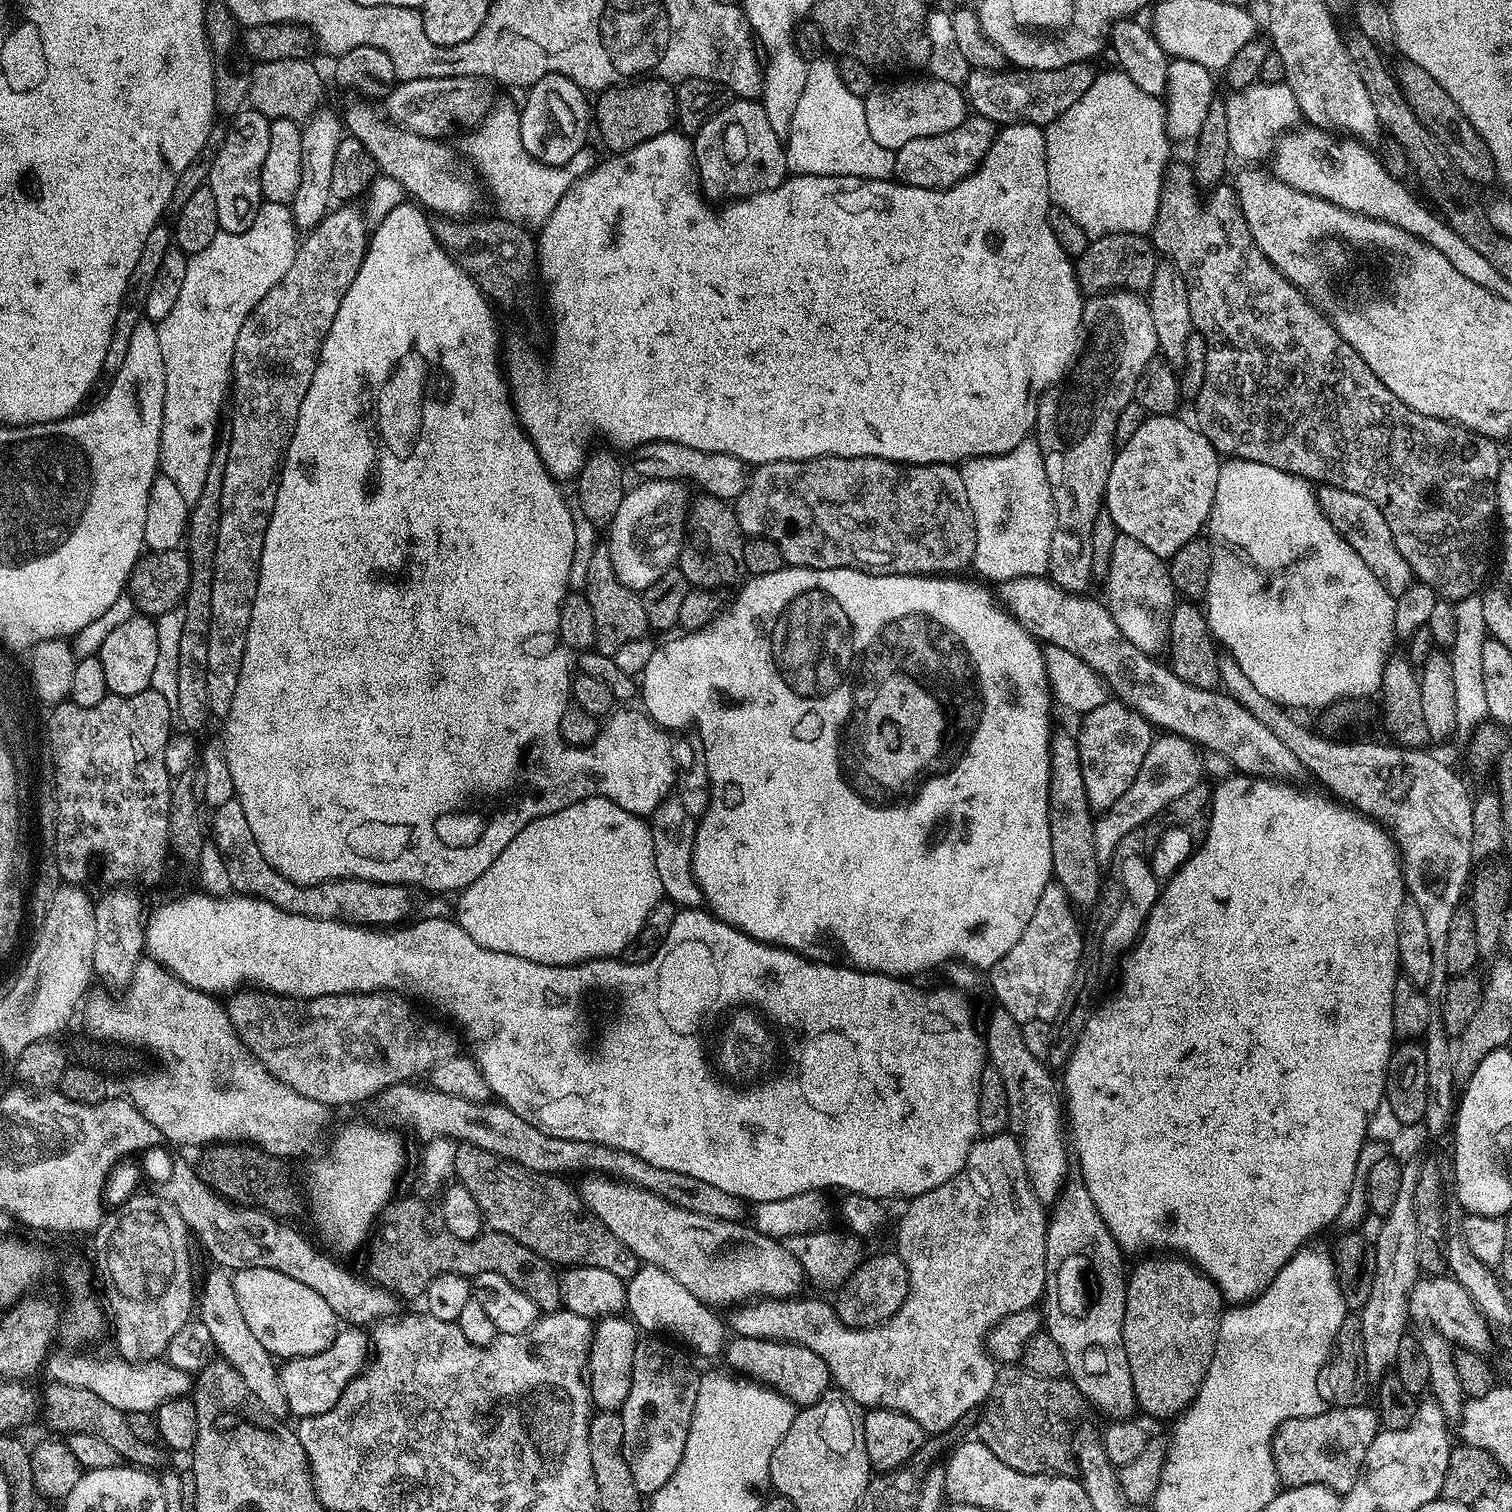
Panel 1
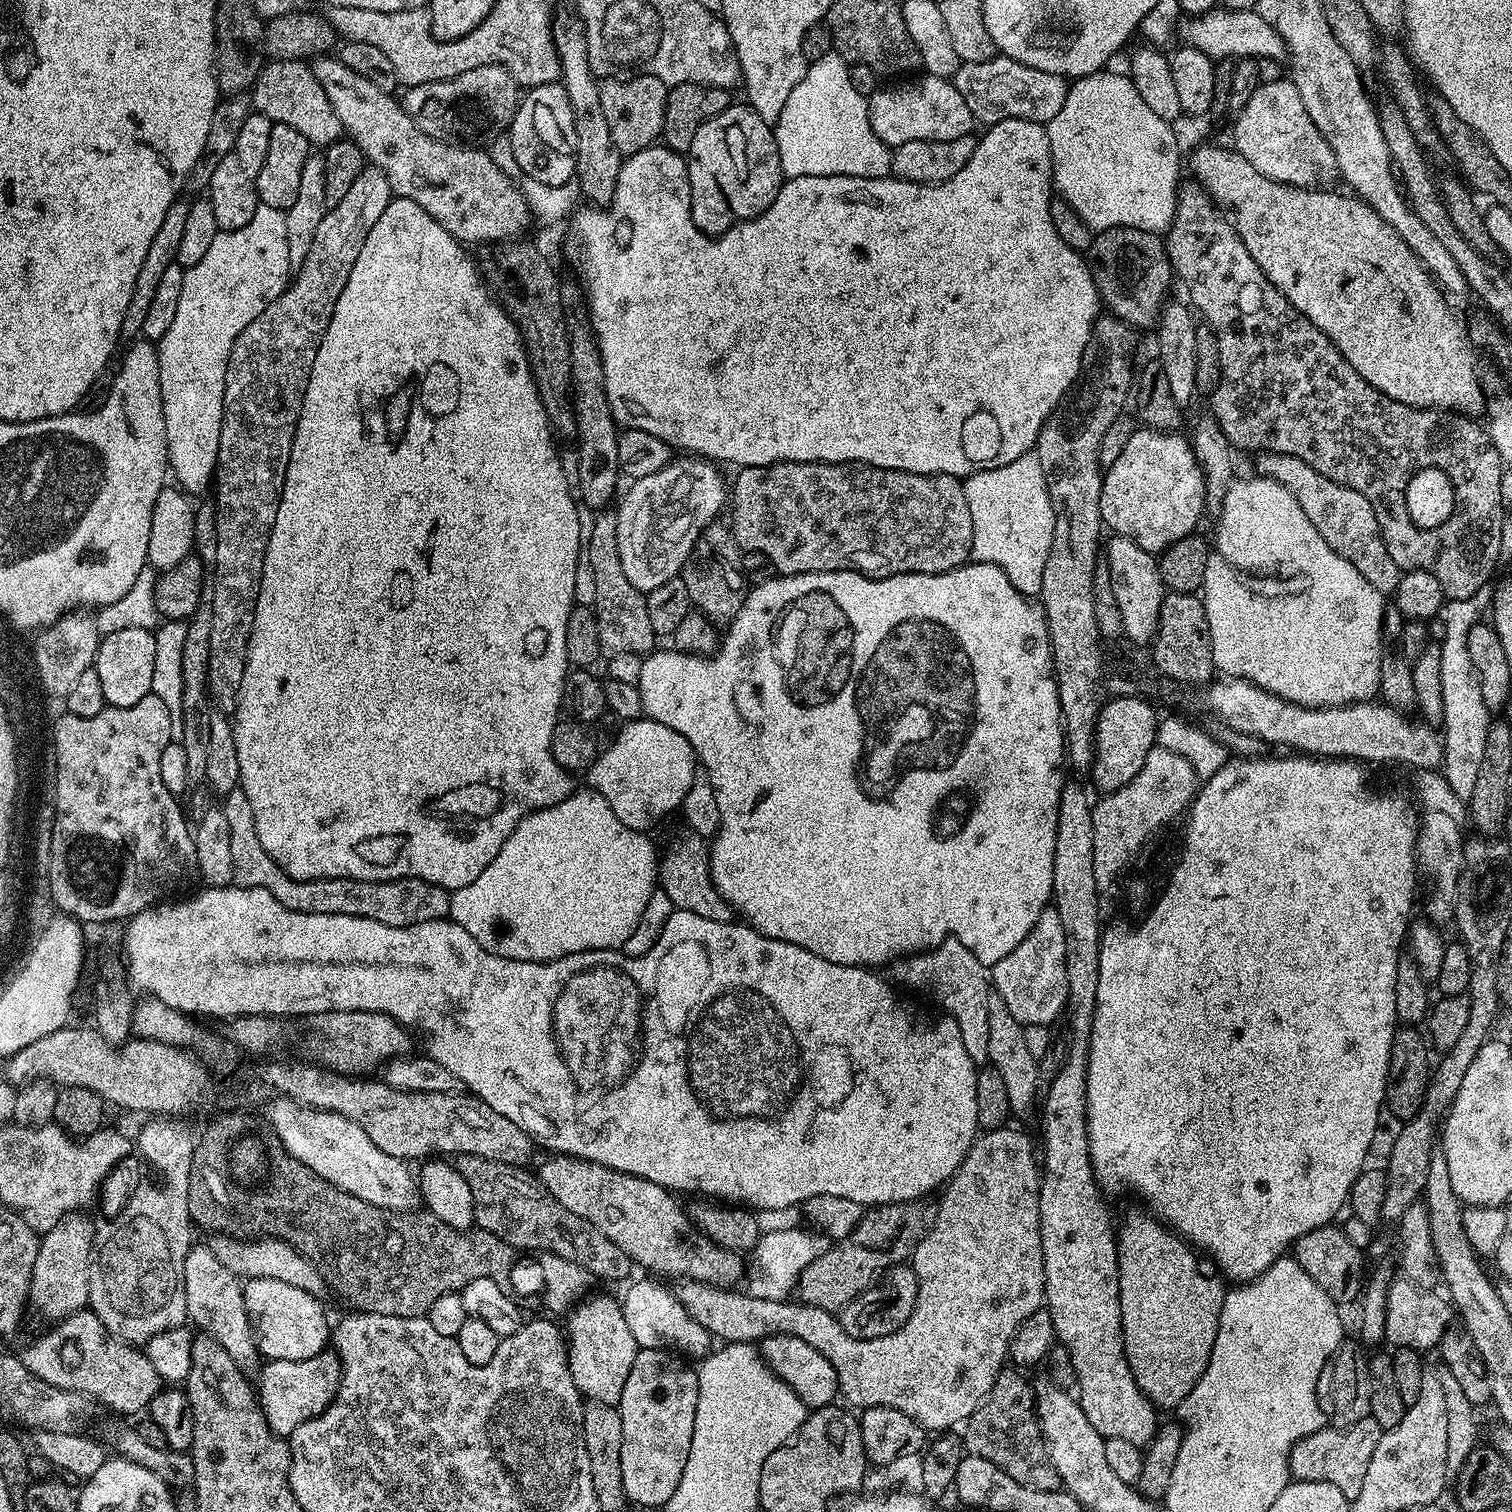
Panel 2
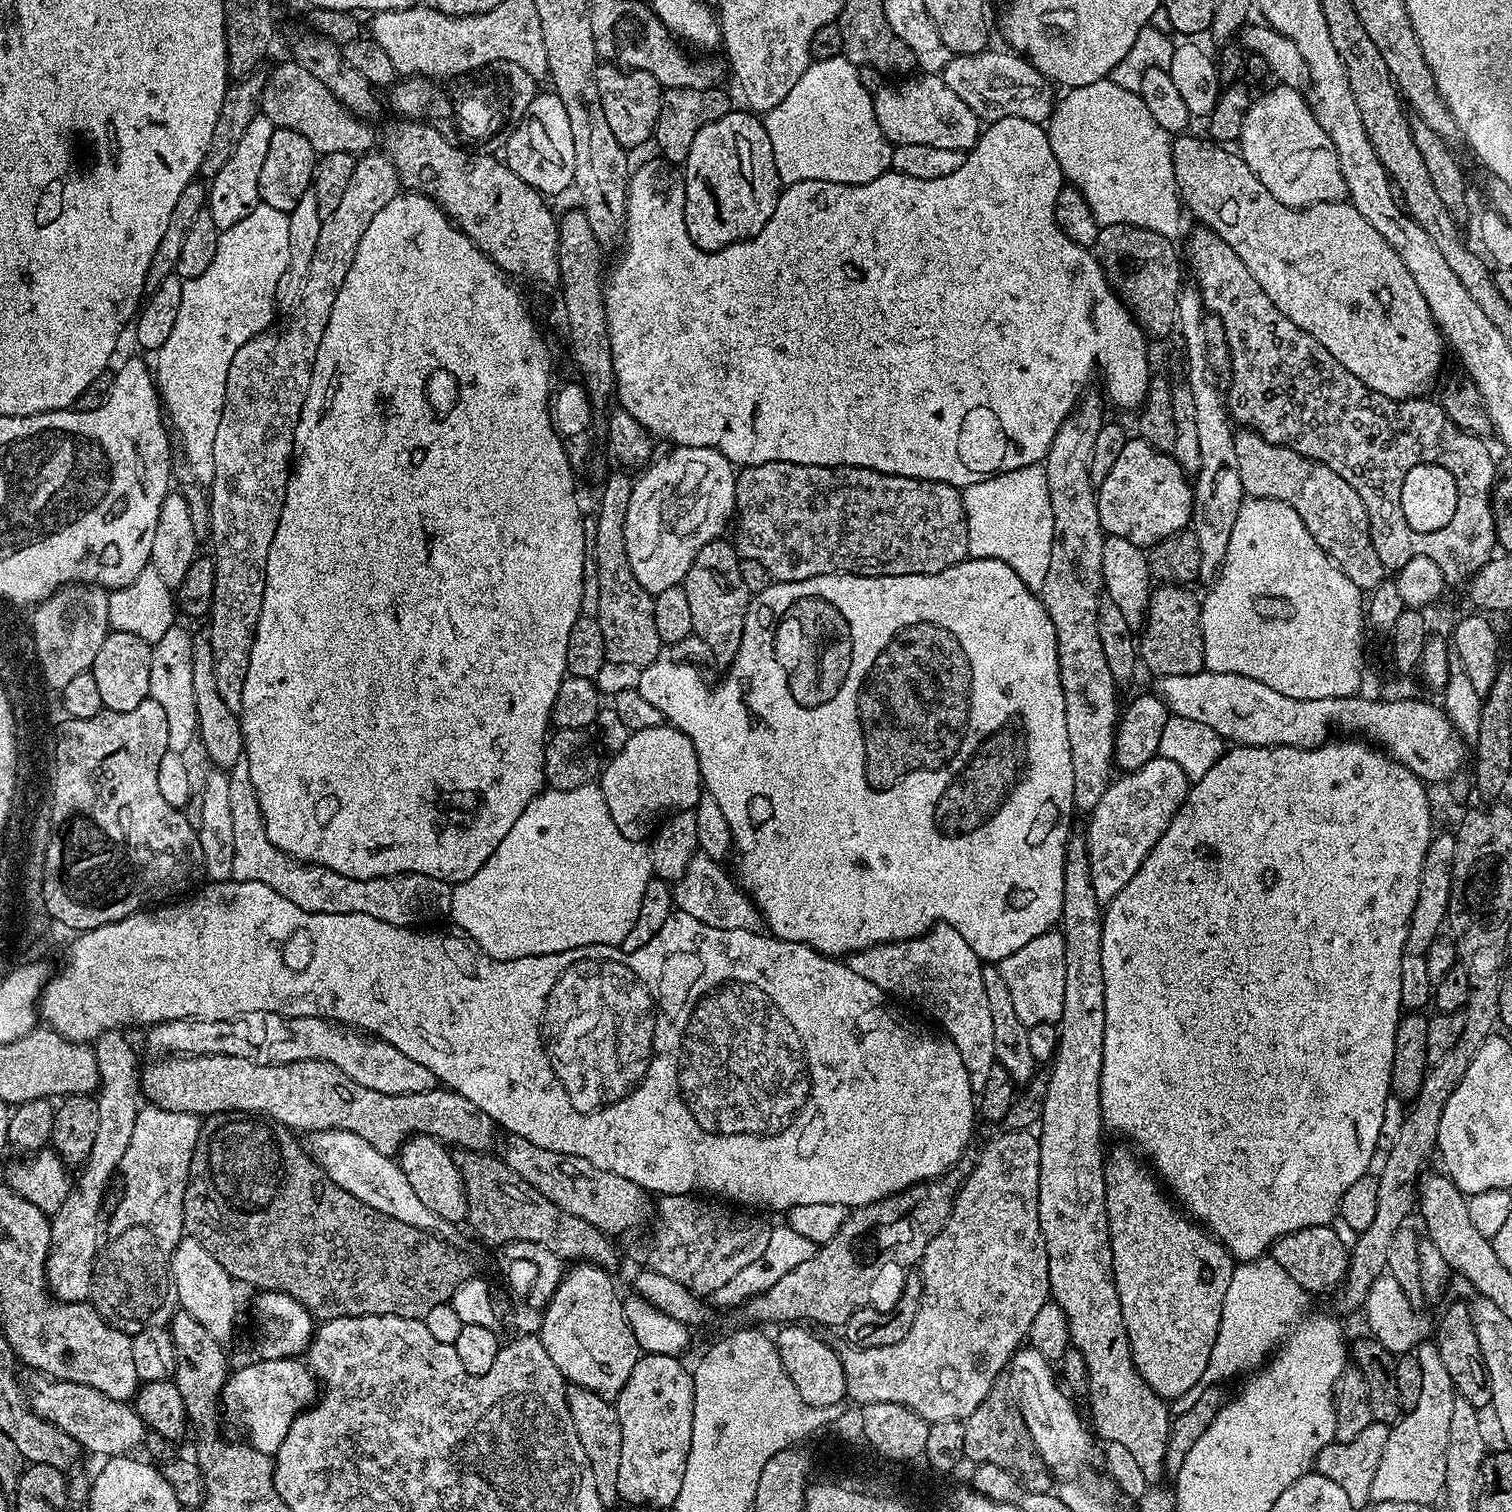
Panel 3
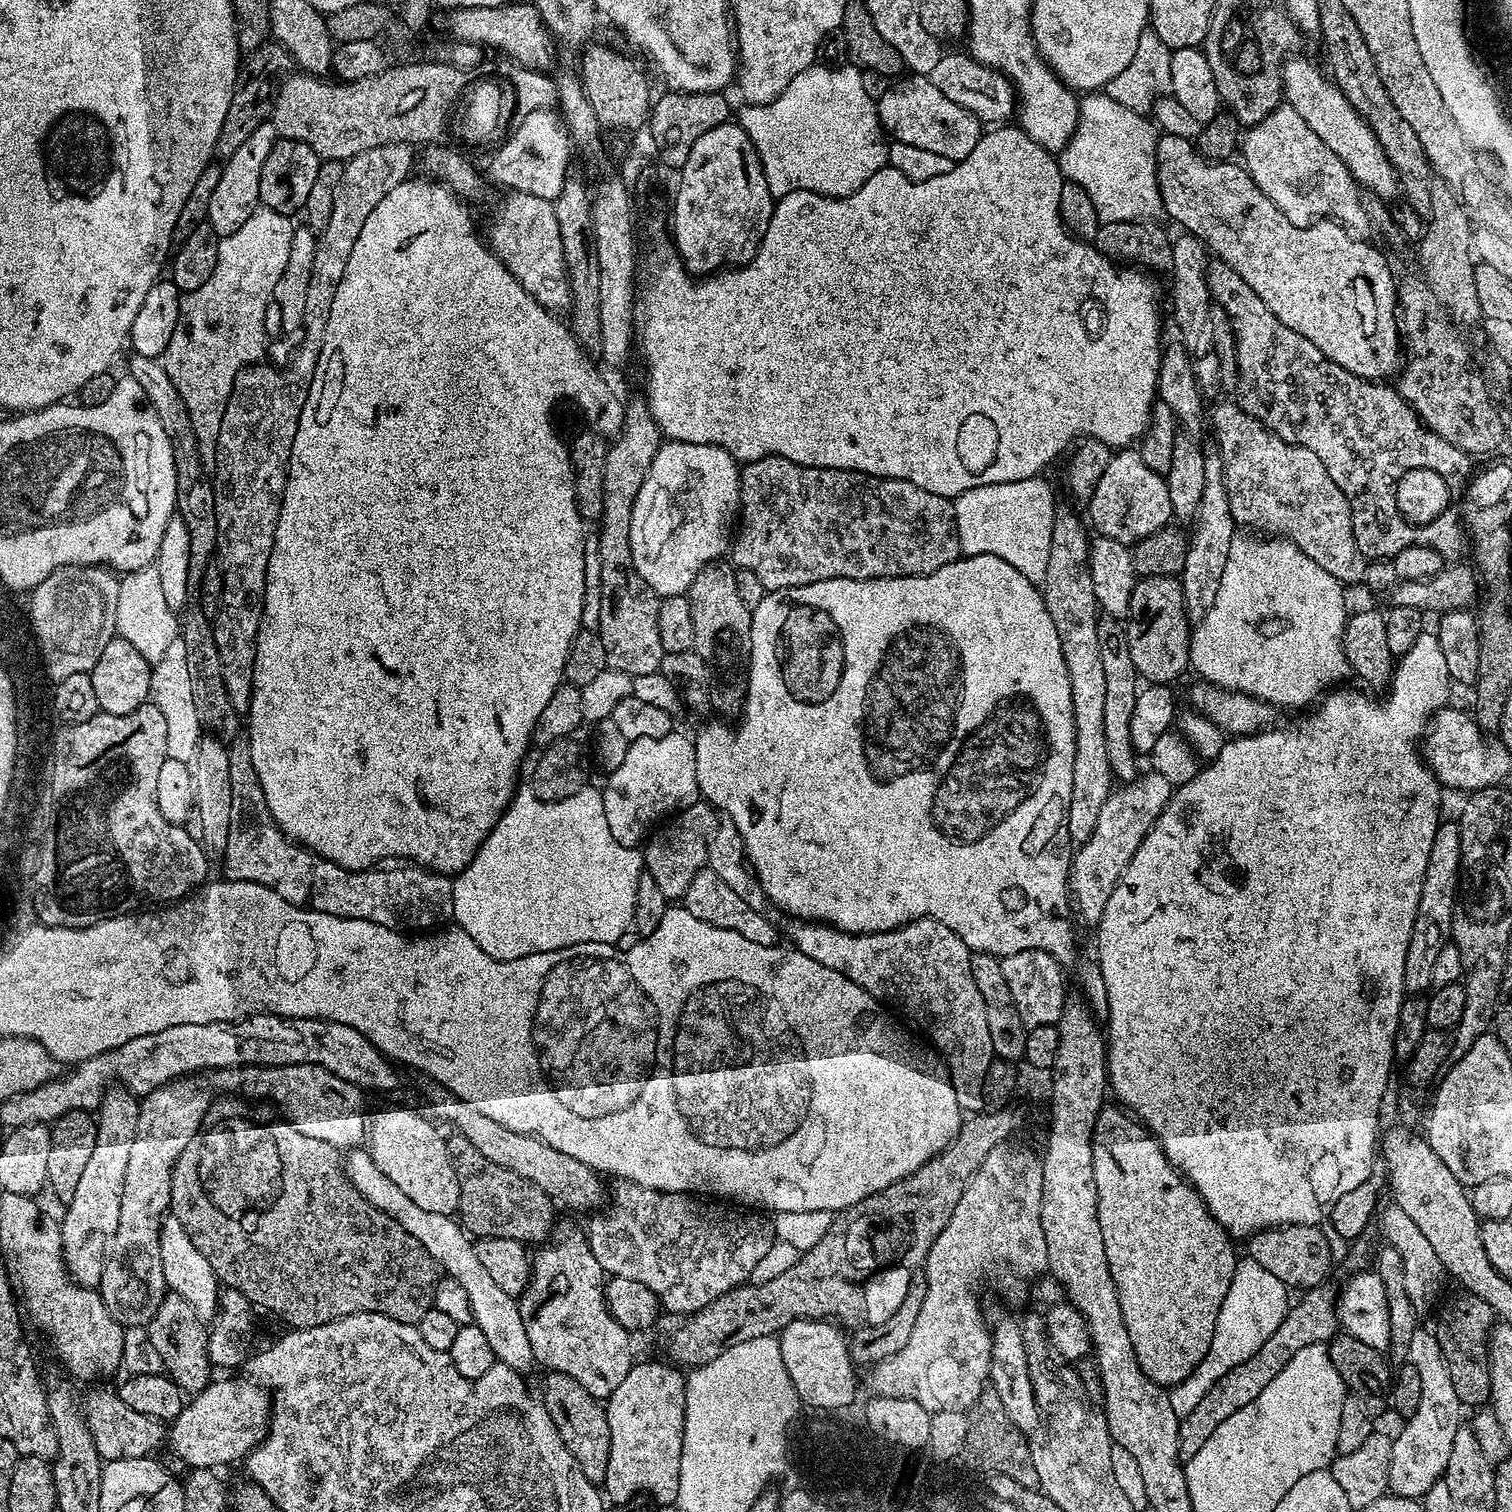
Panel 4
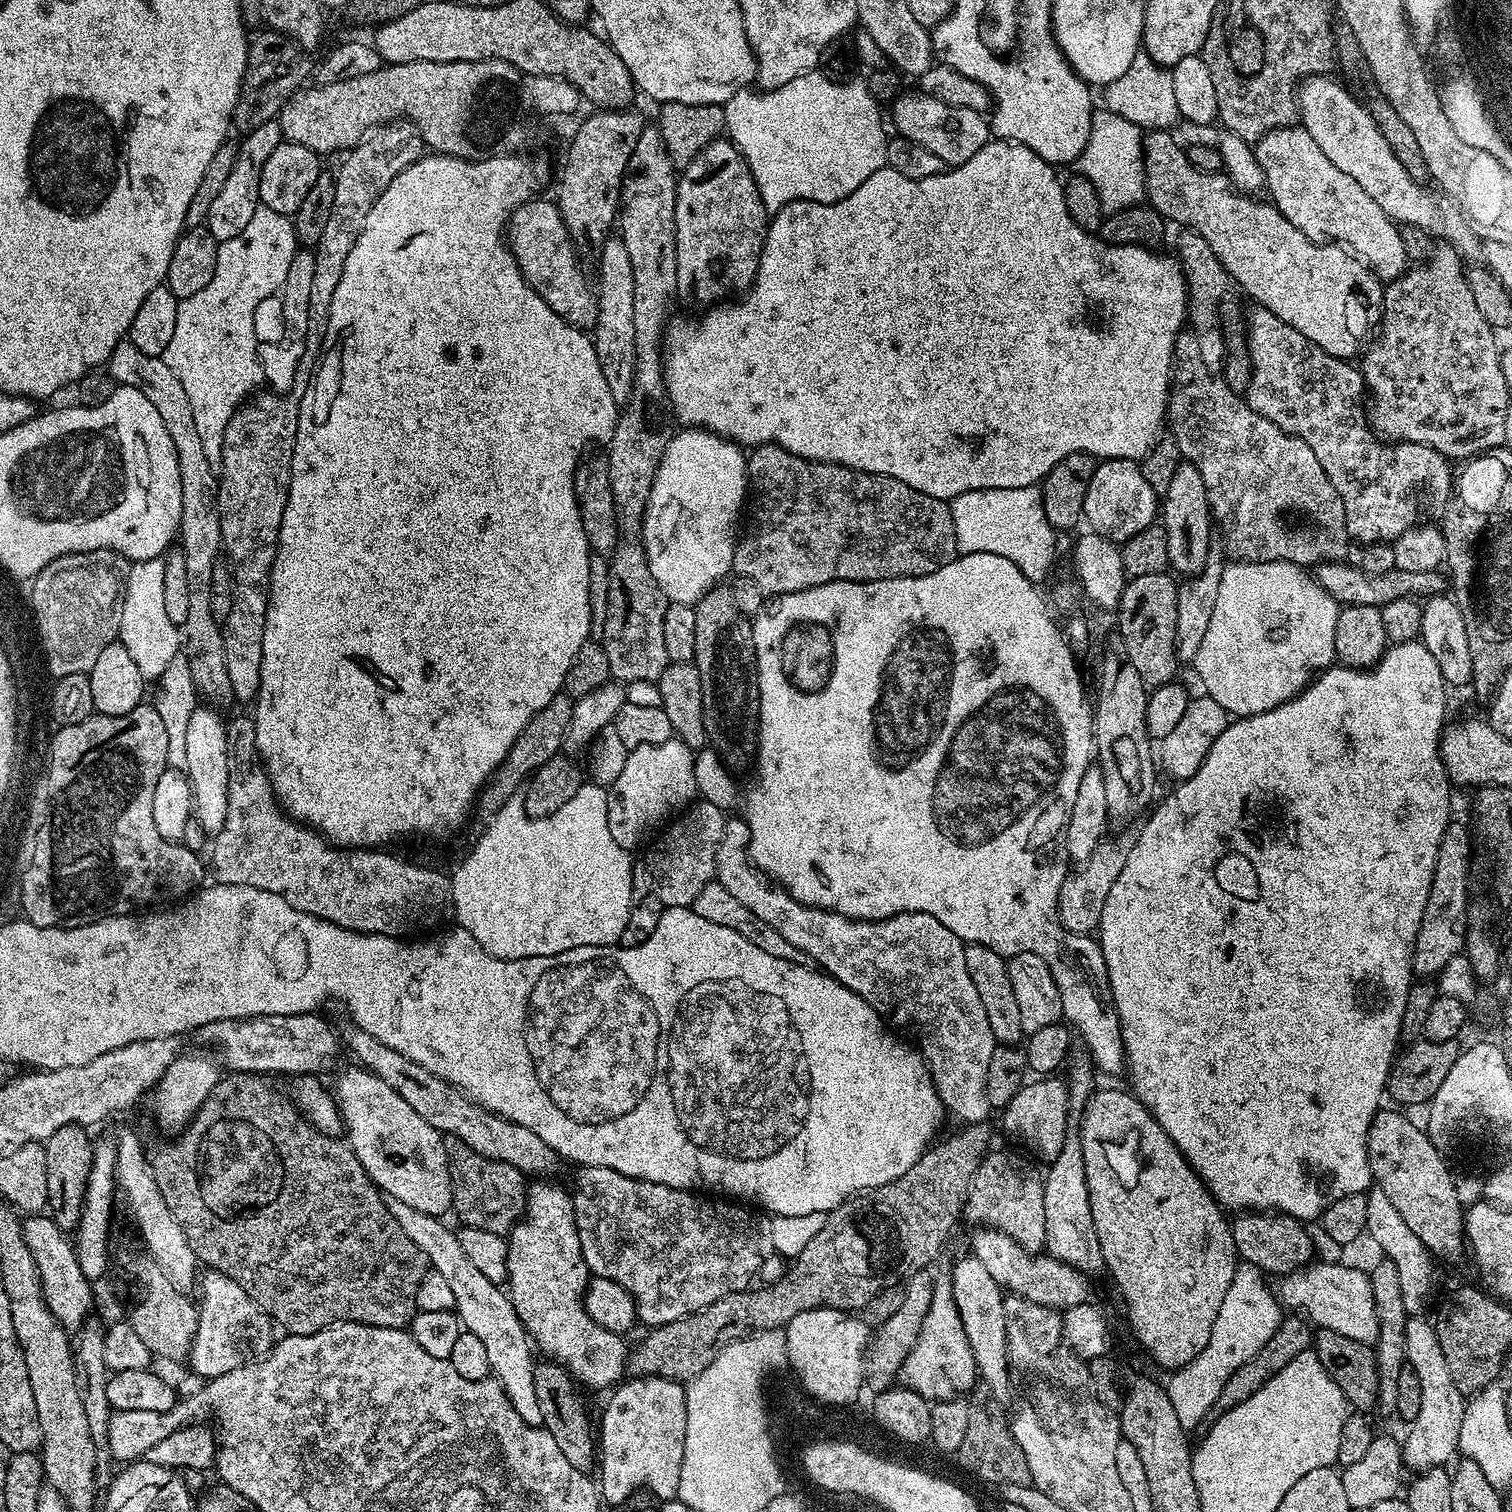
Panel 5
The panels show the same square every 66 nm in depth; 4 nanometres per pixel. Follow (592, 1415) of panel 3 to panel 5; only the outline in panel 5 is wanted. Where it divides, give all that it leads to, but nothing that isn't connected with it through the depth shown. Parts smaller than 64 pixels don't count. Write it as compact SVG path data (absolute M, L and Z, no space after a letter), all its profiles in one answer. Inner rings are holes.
M551 1362L537 1363L534 1367L534 1394L538 1394L538 1410L542 1410L542 1427L554 1434L554 1442L566 1454L570 1466L588 1472L598 1460L598 1436L594 1431L594 1420L588 1417L584 1409L581 1389L560 1364ZM580 1391L580 1392L579 1392Z

